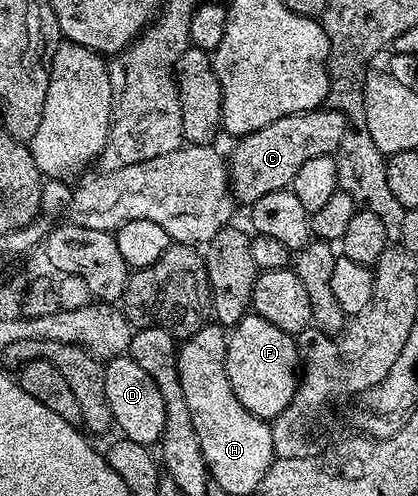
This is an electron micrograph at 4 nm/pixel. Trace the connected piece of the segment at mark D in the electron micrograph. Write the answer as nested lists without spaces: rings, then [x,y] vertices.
[[[129,354],[115,356],[103,365],[105,374],[105,402],[109,402],[111,419],[116,429],[120,428],[126,439],[155,446],[162,441],[165,430],[165,400],[161,398],[161,390],[157,390],[157,382],[133,362]]]

